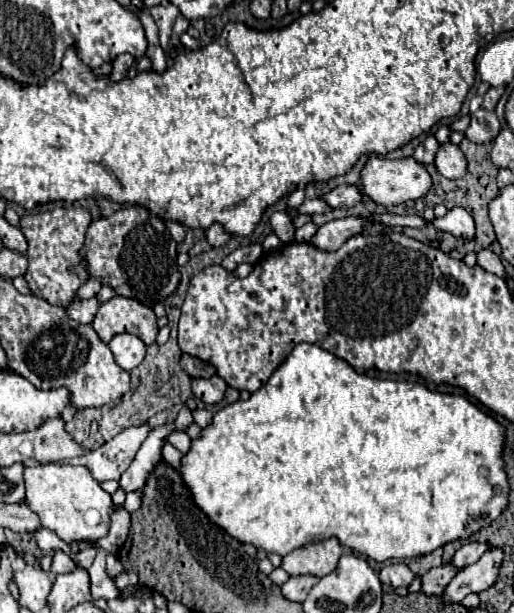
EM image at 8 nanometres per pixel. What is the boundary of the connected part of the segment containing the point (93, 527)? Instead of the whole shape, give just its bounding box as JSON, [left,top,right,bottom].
[25,463,113,545]

